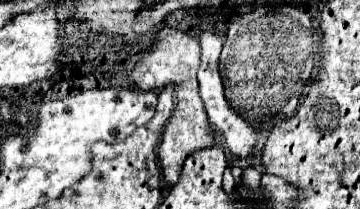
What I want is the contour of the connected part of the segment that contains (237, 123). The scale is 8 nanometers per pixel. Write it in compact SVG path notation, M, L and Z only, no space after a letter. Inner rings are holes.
M201 32L199 40L201 40L201 50L203 52L201 52L201 66L199 66L197 78L199 78L199 94L201 94L201 100L205 104L209 122L215 124L223 132L223 136L227 140L227 146L235 156L241 156L241 158L249 156L253 152L255 144L257 144L257 134L255 134L255 130L249 122L245 122L239 114L235 114L229 108L229 102L223 96L223 82L221 82L221 76L219 76L219 54L221 54L223 40L215 32Z

